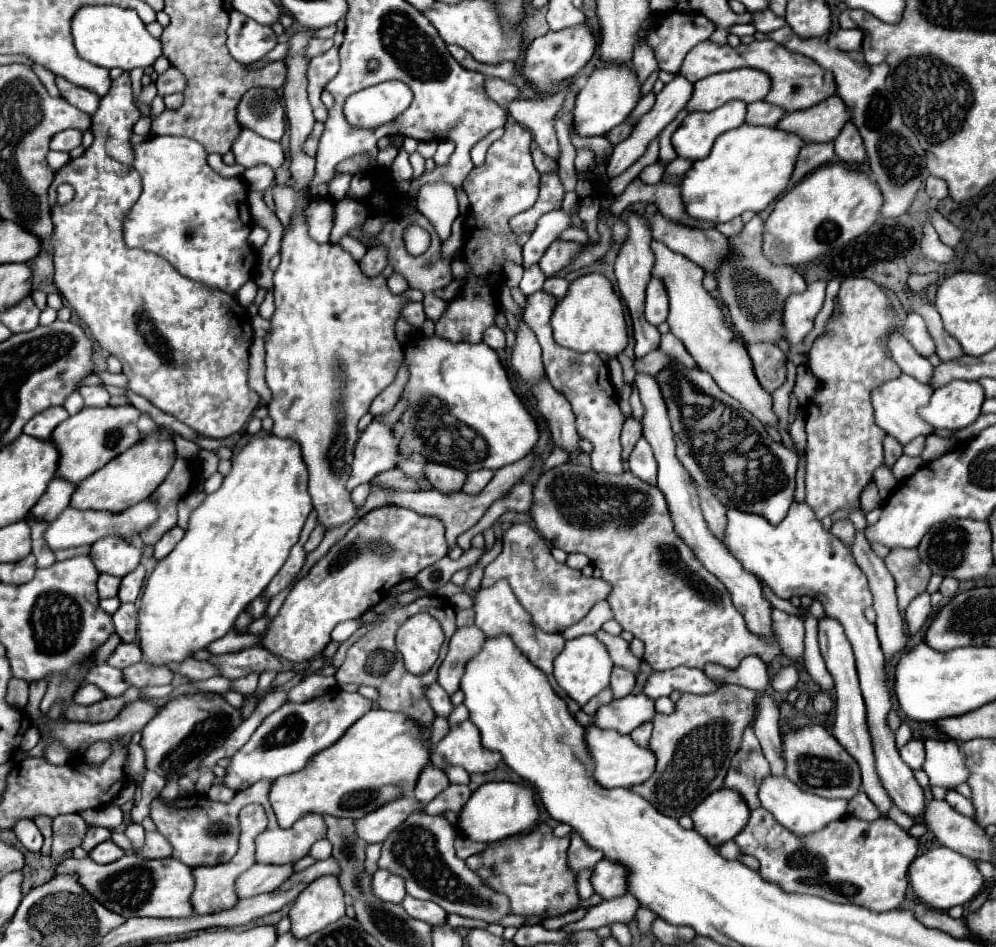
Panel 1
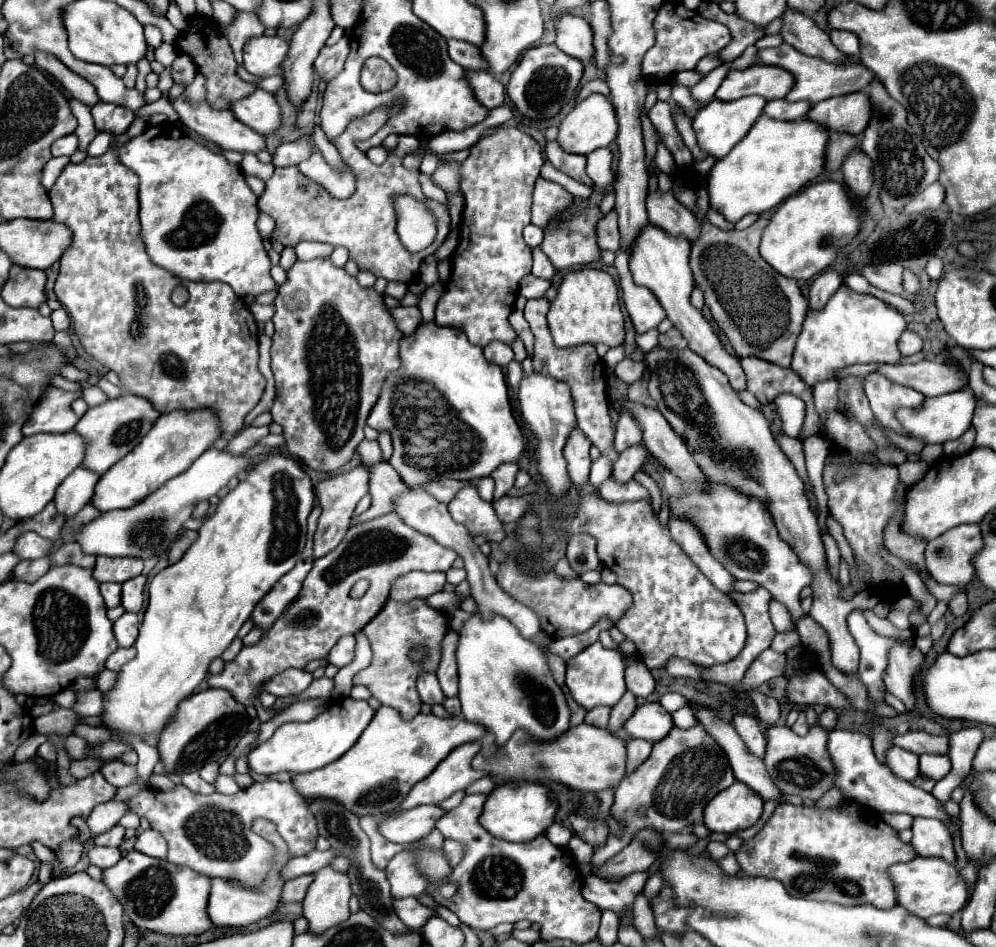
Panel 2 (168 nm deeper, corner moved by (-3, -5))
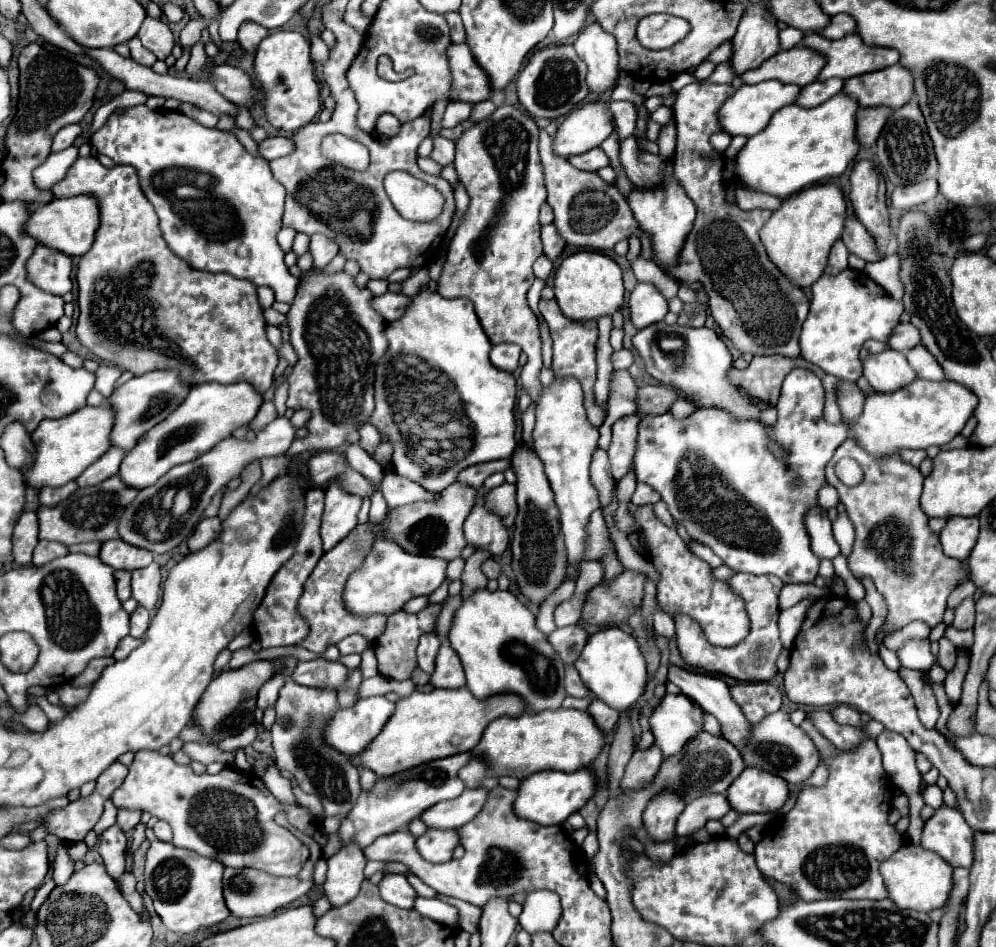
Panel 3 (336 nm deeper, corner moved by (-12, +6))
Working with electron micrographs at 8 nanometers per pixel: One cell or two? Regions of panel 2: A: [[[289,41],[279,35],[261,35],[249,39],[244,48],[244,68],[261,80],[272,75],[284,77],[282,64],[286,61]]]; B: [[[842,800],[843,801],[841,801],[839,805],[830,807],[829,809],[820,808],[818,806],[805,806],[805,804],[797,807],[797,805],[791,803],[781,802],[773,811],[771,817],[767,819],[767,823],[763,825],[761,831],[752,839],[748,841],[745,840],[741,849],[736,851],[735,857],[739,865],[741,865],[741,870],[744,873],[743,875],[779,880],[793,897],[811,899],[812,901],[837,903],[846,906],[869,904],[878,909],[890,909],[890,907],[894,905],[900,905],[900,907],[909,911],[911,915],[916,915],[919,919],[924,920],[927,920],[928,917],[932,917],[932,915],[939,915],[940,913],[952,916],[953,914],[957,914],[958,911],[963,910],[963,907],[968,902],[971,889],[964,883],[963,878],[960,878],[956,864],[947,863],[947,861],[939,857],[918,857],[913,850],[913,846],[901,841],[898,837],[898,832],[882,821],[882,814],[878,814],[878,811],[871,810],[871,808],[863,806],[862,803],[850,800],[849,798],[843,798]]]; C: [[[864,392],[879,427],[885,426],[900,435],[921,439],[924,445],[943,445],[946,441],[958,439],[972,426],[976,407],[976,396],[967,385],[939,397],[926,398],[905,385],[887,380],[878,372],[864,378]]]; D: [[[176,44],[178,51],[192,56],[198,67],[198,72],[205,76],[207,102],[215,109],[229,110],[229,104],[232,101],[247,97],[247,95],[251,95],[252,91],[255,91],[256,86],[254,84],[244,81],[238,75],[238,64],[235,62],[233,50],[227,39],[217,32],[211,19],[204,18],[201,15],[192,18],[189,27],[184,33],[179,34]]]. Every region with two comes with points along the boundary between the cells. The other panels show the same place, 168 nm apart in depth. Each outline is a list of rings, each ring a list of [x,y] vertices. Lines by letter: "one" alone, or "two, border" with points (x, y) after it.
A: one
B: two, border (917, 856), (910, 860), (892, 864), (886, 870), (894, 888), (897, 904)
C: two, border (926, 398), (914, 407), (901, 406), (894, 412), (895, 417), (906, 434)
D: one

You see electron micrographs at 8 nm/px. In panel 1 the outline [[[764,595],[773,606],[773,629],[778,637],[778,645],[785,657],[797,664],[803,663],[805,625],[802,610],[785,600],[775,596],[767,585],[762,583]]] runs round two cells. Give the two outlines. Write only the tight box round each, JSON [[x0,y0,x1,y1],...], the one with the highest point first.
[[762,583,803,615],[773,609,805,664]]

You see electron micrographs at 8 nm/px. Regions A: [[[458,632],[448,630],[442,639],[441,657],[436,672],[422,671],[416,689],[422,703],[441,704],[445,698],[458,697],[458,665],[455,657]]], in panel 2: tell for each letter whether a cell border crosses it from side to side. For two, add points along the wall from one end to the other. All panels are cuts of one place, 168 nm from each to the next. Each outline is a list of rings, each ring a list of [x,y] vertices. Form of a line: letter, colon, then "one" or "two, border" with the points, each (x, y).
A: two, border (436, 672), (435, 675), (440, 690), (445, 697)

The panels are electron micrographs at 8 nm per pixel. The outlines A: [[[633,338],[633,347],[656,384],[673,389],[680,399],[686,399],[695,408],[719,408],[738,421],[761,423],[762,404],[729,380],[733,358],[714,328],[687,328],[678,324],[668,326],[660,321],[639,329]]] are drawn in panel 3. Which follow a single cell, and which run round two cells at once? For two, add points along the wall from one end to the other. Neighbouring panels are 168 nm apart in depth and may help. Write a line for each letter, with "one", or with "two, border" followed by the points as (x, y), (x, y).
A: one

